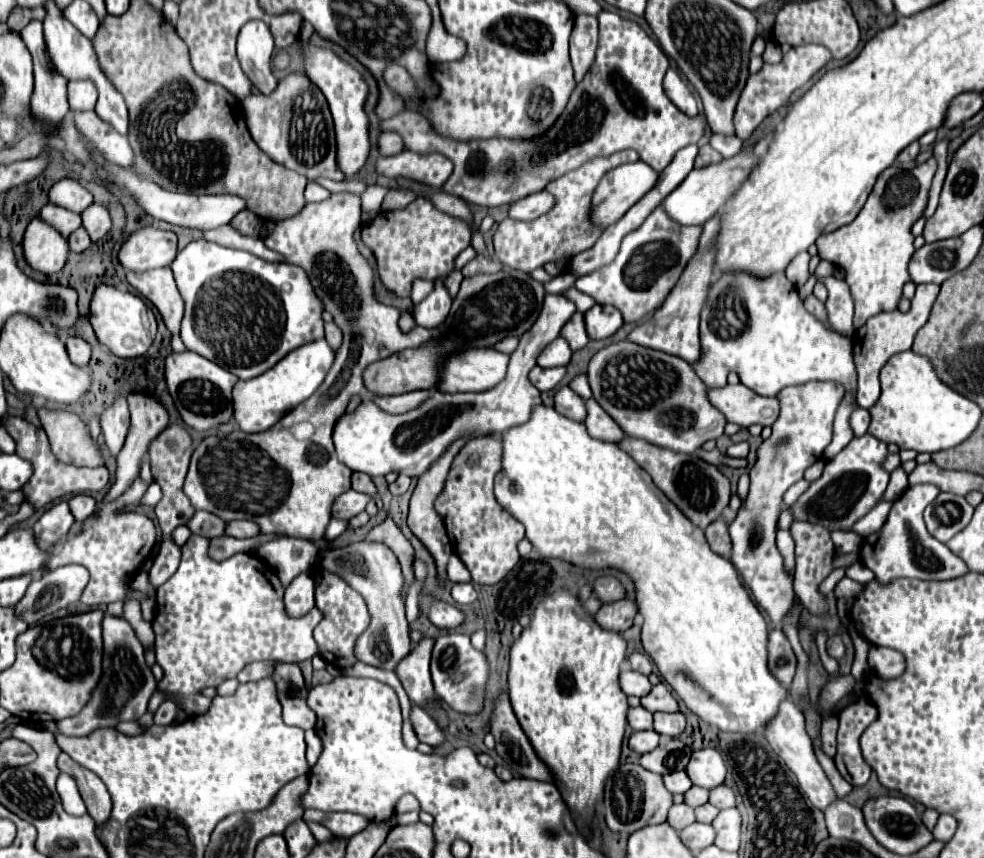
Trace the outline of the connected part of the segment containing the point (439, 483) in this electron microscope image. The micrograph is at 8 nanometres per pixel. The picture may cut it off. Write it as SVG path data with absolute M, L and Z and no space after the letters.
M456 441L456 445L452 445L452 449L448 453L444 453L444 457L440 457L440 461L436 461L436 465L432 465L432 469L428 469L428 473L424 473L424 477L418 479L418 485L412 493L410 499L410 515L408 515L408 525L412 529L412 533L428 547L428 551L434 555L436 565L438 565L438 573L440 579L446 579L446 563L448 563L448 555L452 551L452 545L448 541L448 535L444 533L444 523L440 521L440 517L436 517L436 511L432 509L432 501L436 499L436 493L440 493L440 489L444 487L444 477L450 469L452 457L458 453L458 449L464 445L466 441Z

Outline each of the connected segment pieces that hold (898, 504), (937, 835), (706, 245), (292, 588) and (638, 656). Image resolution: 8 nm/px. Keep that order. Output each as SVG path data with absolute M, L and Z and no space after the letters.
M930 483L908 487L902 493L902 497L894 501L890 515L884 527L880 529L878 537L876 539L868 537L862 541L860 559L868 569L874 571L876 581L880 581L882 585L888 585L902 577L922 579L922 581L950 581L950 579L964 577L968 573L966 563L958 555L954 555L944 543L936 541L924 525L922 513L926 505L938 497L938 493L940 489L936 489L936 485Z
M942 813L938 817L938 823L936 823L936 827L934 827L934 839L940 839L940 841L948 841L952 835L954 835L954 831L957 829L957 821L952 815L946 815L946 813Z
M718 215L704 223L702 237L700 237L700 247L698 247L696 255L690 259L688 267L684 269L680 281L676 283L676 287L672 289L672 293L668 295L664 305L660 309L656 309L656 313L648 321L634 327L628 335L628 341L636 343L636 345L642 345L642 347L648 347L648 349L664 351L668 355L682 357L688 363L698 363L700 361L698 323L700 323L700 311L702 311L704 301L706 301L708 283L712 279L712 237L716 237L716 229L720 229Z
M302 573L292 581L292 585L286 587L284 593L284 605L288 617L304 617L314 607L314 581L312 573Z
M632 653L628 661L630 661L630 667L632 667L634 671L640 671L640 673L644 673L644 675L650 675L652 669L654 669L652 659L650 659L646 653Z

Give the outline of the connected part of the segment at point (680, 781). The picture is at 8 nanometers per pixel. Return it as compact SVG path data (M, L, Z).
M676 771L676 773L668 773L664 777L664 785L670 793L686 793L692 787L692 781L686 775L686 771Z

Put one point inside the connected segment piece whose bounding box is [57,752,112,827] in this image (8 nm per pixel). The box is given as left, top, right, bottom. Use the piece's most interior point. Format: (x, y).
(93, 791)

